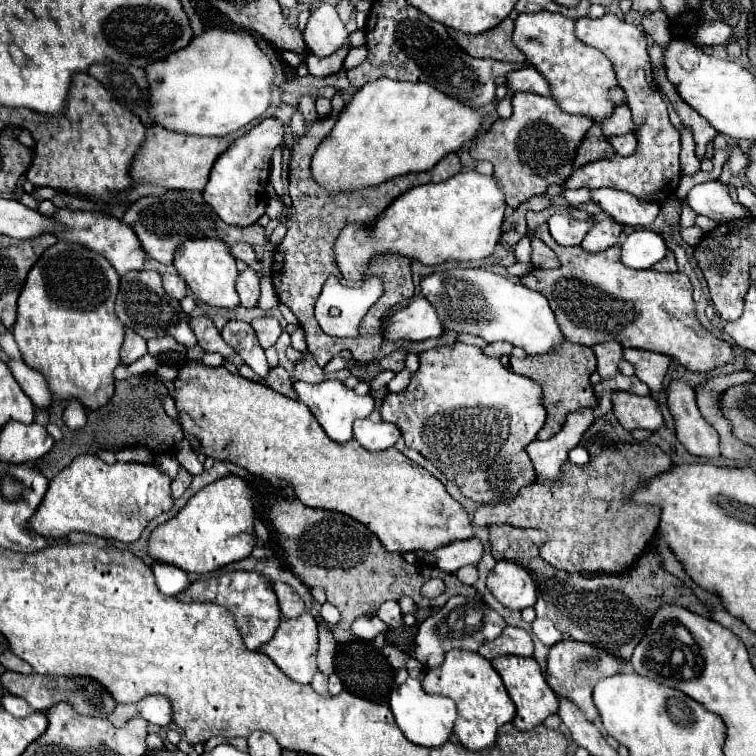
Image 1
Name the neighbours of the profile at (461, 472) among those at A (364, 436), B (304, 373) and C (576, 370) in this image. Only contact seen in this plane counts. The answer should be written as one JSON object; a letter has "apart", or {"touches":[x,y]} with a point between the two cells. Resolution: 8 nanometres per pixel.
{"A":{"touches":[395,425]},"B":"apart","C":{"touches":[533,381]}}

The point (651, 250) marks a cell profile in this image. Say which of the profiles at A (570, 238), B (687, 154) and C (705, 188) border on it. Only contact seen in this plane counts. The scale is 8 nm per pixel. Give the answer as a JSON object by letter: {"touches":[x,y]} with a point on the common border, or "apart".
{"A":"apart","B":"apart","C":"apart"}

